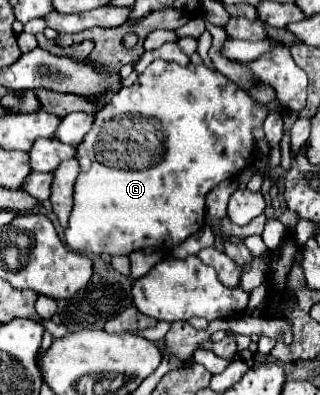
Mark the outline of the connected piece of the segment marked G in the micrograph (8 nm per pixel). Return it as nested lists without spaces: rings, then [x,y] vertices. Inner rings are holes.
[[[156,59],[142,75],[138,75],[138,81],[132,87],[122,87],[118,93],[114,93],[110,103],[106,103],[96,113],[92,131],[76,147],[78,163],[80,163],[80,175],[76,179],[76,185],[74,185],[72,215],[70,215],[70,221],[68,221],[68,229],[64,231],[66,243],[70,245],[72,251],[78,251],[78,253],[88,253],[90,251],[90,253],[98,253],[98,255],[102,255],[102,253],[108,253],[108,255],[130,255],[132,251],[146,249],[146,247],[174,249],[178,243],[186,241],[190,235],[194,235],[194,231],[204,227],[204,197],[206,197],[206,193],[212,187],[216,187],[218,183],[236,177],[248,165],[248,161],[252,157],[252,151],[254,151],[252,129],[262,125],[266,115],[268,115],[266,107],[256,105],[254,99],[244,89],[240,89],[236,83],[232,83],[222,73],[218,73],[214,69],[208,69],[206,65],[178,67],[176,63]]]

